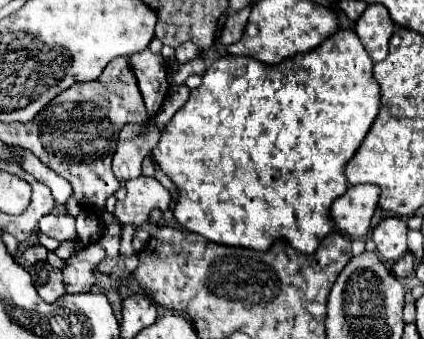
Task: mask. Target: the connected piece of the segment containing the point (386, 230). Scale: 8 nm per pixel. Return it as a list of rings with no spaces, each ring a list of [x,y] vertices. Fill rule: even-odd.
[[[387,217],[373,229],[371,239],[375,241],[381,257],[395,263],[407,253],[407,223],[399,217]]]

